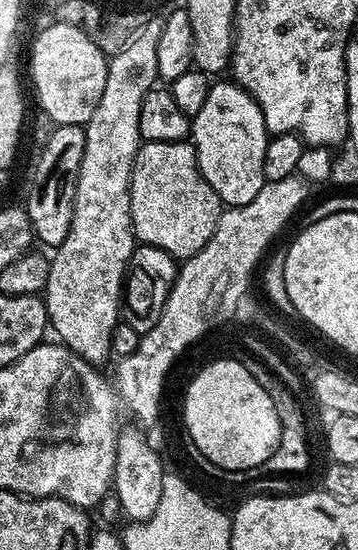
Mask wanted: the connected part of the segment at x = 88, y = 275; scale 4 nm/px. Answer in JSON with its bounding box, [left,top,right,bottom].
[45,35,157,366]

